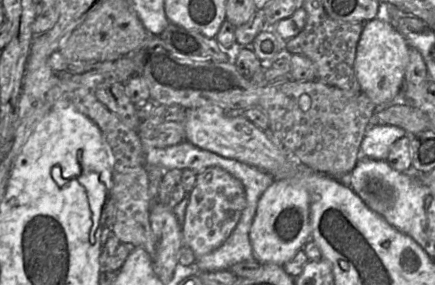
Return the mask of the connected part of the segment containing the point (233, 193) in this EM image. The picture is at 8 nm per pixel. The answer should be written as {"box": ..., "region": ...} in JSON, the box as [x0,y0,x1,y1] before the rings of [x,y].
{"box":[182,167,247,259],"region":[[[209,167],[197,175],[196,184],[189,193],[189,202],[186,207],[185,221],[182,225],[183,243],[190,247],[196,259],[211,253],[220,247],[231,235],[238,224],[242,212],[247,204],[245,189],[240,180],[220,167]]]}

